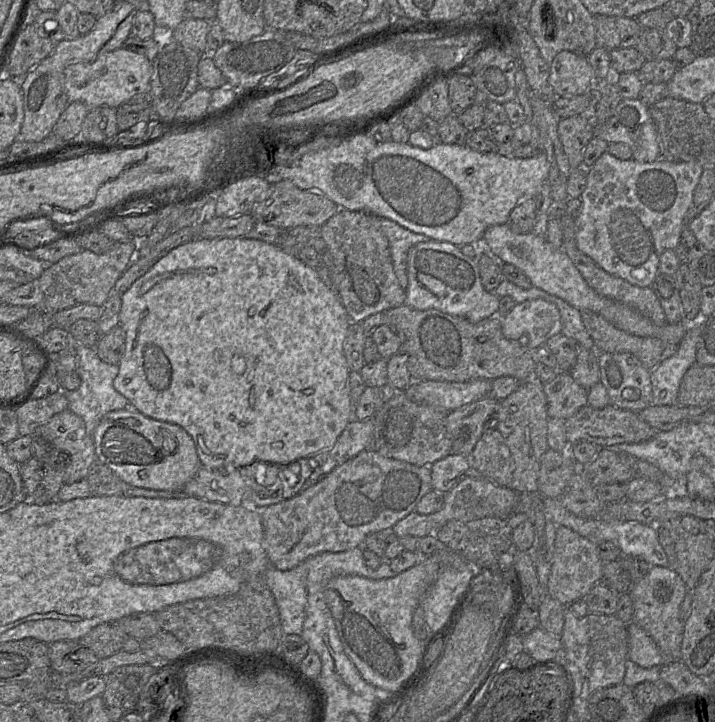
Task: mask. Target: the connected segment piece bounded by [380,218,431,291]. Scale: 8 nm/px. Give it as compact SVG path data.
M381 218L380 226L389 242L395 275L400 286L406 291L408 251L414 245L431 239L424 234L414 233L390 219Z

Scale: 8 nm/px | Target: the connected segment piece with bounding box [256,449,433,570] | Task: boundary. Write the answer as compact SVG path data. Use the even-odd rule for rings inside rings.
M374 449L364 450L293 497L256 509L260 511L263 547L270 565L278 570L290 570L316 554L342 552L362 546L369 534L392 529L398 521L414 512L422 497L432 489L430 466L417 466L388 458Z

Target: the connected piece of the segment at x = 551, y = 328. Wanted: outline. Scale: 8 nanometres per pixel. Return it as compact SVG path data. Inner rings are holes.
M541 298L516 303L505 317L501 317L501 324L502 333L507 339L520 341L530 351L545 345L550 337L561 333L562 328L557 306Z

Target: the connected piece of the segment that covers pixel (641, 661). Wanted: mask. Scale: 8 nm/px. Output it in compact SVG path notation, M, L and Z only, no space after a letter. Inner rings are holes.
M635 623L627 624L627 632L628 632L628 659L629 660L631 660L632 662L634 662L635 664L637 664L638 666L640 666L642 668L651 668L651 667L654 667L654 666L663 666L666 663L671 663L671 662L666 662L666 658L663 656L663 654L661 653L661 651L659 650L659 648L657 647L655 642L653 641L653 639L637 624L635 624Z

